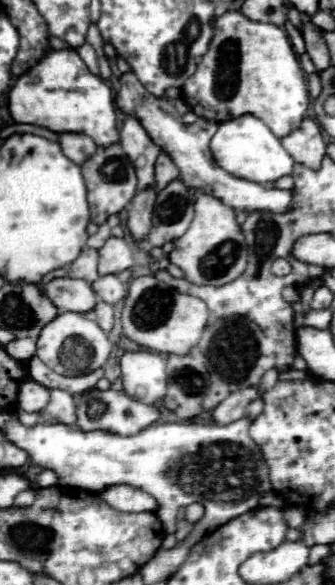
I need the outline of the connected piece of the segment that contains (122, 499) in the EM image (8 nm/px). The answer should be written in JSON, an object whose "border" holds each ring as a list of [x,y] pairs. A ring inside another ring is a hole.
{"border":[[[112,485],[96,495],[118,511],[138,513],[138,511],[156,511],[158,509],[158,501],[152,499],[152,495],[148,495],[136,487],[128,487],[128,485]]]}

